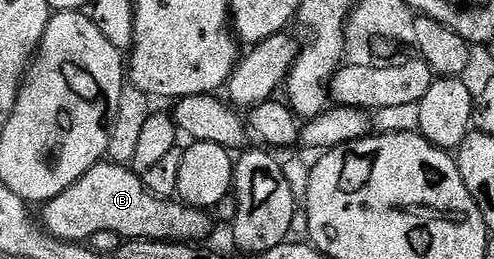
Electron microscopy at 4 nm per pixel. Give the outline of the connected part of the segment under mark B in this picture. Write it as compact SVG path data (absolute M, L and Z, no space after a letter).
M108 159L91 167L91 171L87 171L87 175L83 175L74 185L67 187L63 195L44 202L43 209L45 209L45 221L43 220L45 232L58 237L60 241L74 243L88 242L89 237L96 235L98 231L115 231L115 235L128 240L201 243L206 240L204 237L215 229L215 222L206 210L192 209L190 205L182 205L177 199L164 201L151 195L144 180L134 173L129 165L114 165Z

